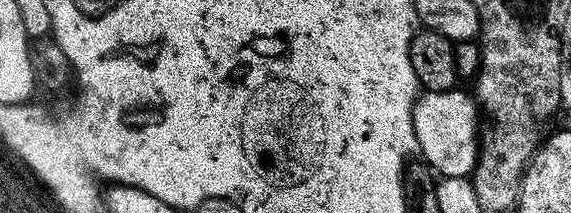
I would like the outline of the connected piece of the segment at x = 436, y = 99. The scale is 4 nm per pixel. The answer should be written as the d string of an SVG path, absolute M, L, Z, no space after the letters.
M456 86L449 92L424 91L418 97L413 106L413 134L417 138L418 153L422 161L440 177L461 177L466 179L474 173L475 164L479 157L481 147L481 127L479 128L479 116L481 109L474 97L468 91L462 92L462 87Z

